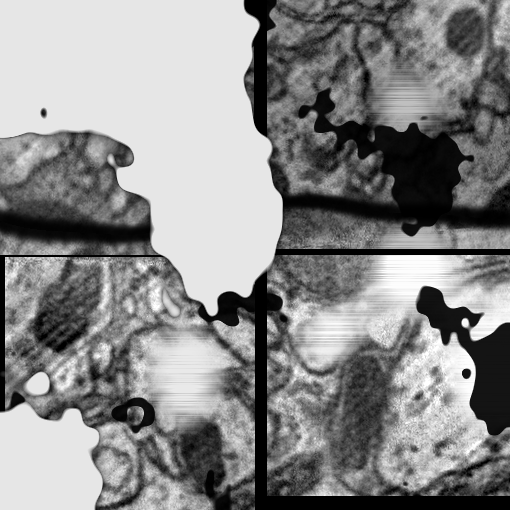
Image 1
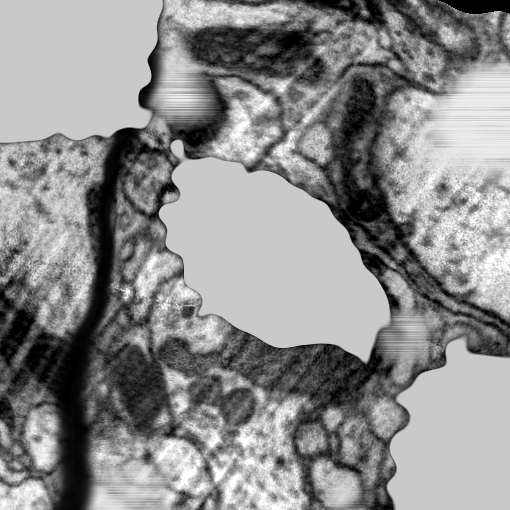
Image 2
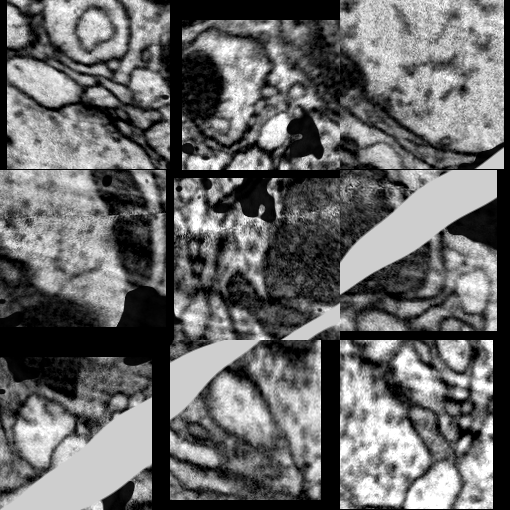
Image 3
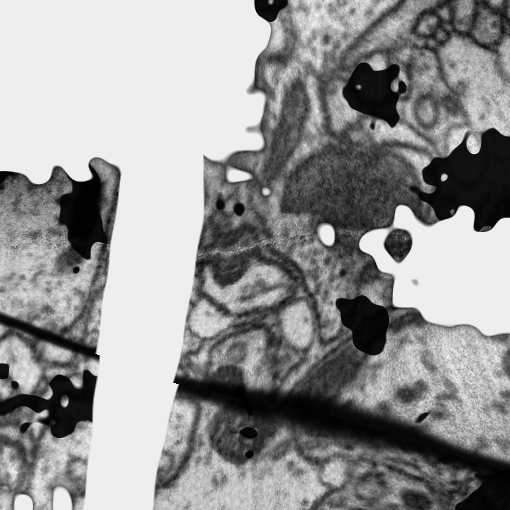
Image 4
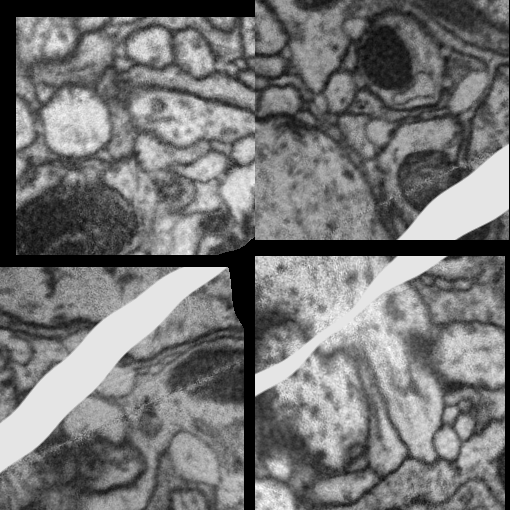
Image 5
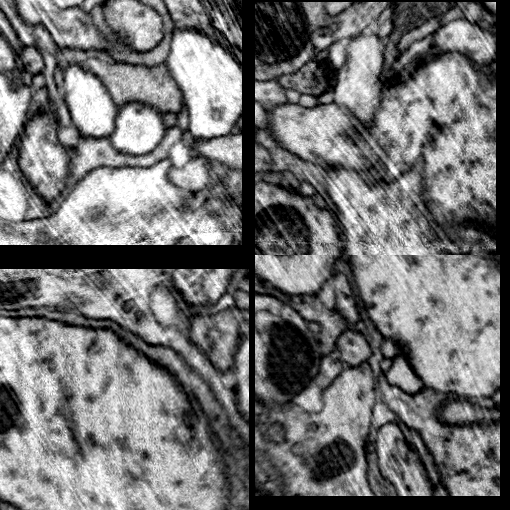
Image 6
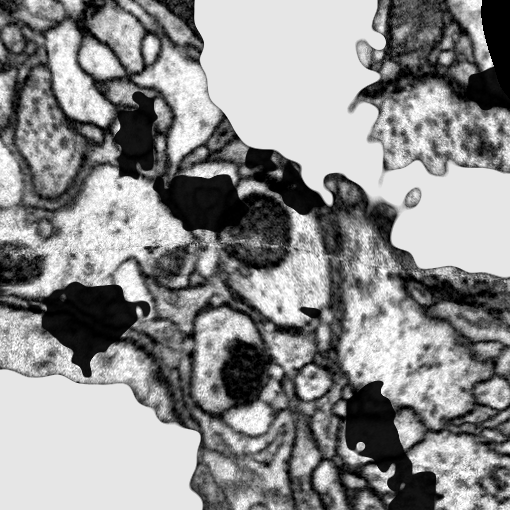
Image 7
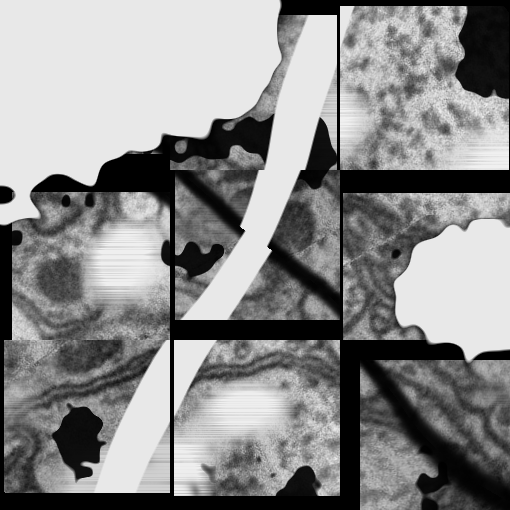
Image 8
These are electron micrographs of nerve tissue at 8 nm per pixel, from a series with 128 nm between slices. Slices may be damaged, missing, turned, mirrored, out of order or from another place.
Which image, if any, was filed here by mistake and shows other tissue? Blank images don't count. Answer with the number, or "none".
none

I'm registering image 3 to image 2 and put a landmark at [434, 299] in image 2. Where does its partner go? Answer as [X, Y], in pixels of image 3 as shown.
[436, 157]

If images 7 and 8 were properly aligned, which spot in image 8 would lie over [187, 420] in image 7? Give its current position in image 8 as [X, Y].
[373, 424]

